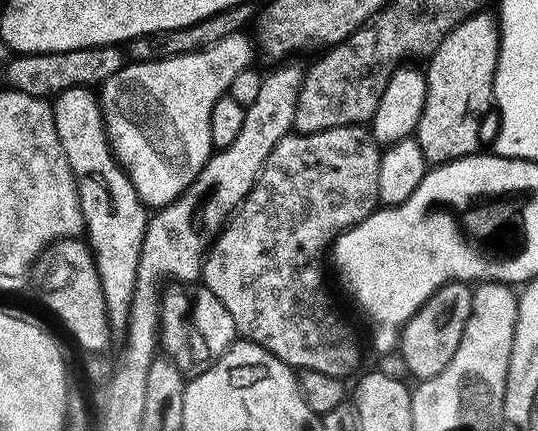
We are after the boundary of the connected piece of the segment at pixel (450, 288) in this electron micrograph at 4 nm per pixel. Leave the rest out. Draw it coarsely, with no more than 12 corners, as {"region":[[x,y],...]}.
{"region":[[446,282],[407,320],[400,355],[415,379],[448,368],[473,309]]}

